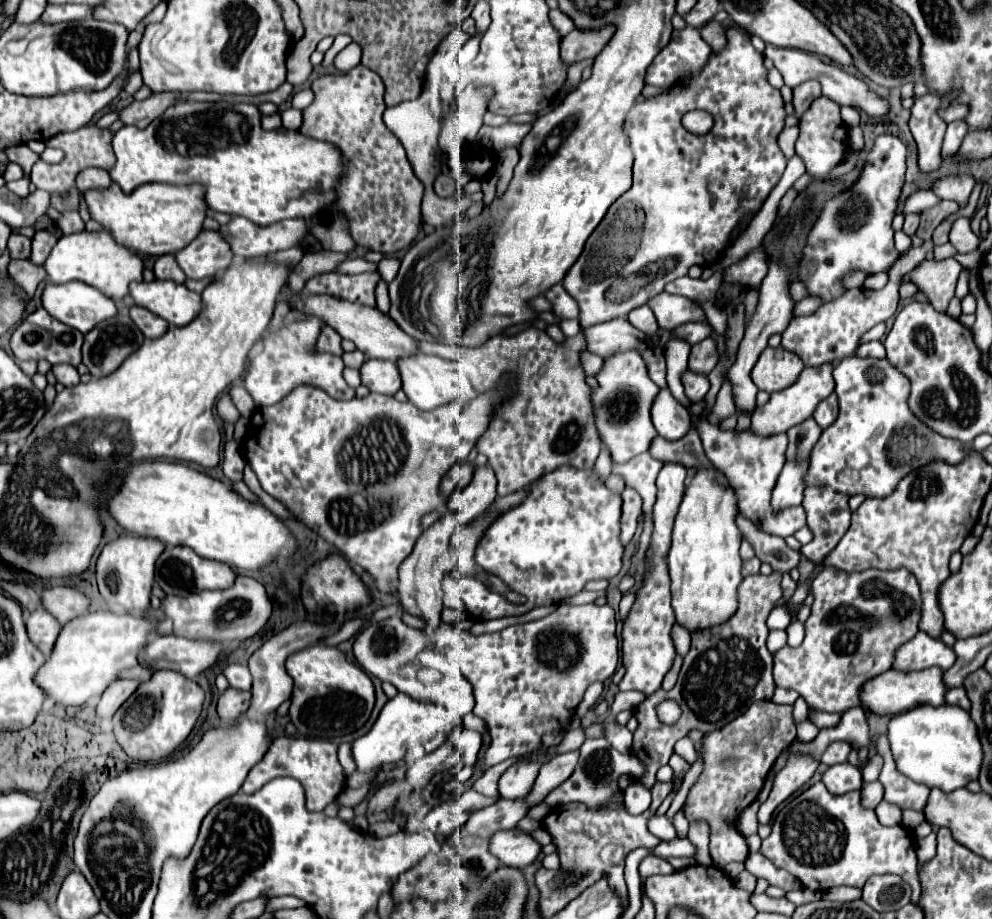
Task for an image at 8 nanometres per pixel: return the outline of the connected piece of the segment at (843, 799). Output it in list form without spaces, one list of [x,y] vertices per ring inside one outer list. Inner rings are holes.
[[[815,782],[777,812],[773,826],[759,825],[758,835],[765,839],[761,854],[777,868],[791,872],[803,886],[819,892],[827,892],[833,886],[863,888],[869,876],[897,874],[911,884],[913,902],[917,902],[921,894],[917,854],[909,832],[903,826],[879,824],[875,810],[863,808],[859,800],[859,792],[835,796],[823,782]]]

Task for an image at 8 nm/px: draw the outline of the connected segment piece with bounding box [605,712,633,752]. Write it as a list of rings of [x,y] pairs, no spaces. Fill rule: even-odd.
[[[611,712],[611,714],[607,716],[607,720],[605,720],[605,738],[607,738],[619,752],[629,752],[633,734],[631,734],[627,728],[615,724],[615,714]]]

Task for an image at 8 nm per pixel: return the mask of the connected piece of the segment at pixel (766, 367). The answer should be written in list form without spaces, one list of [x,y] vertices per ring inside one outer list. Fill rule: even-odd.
[[[765,348],[751,372],[751,378],[759,390],[779,392],[791,386],[803,370],[803,362],[797,354],[785,348]]]

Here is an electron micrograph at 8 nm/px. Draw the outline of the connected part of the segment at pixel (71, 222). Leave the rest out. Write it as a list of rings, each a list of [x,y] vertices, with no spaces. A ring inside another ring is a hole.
[[[65,212],[65,220],[57,220],[57,226],[63,234],[73,234],[85,228],[85,222],[81,220],[79,212]]]

